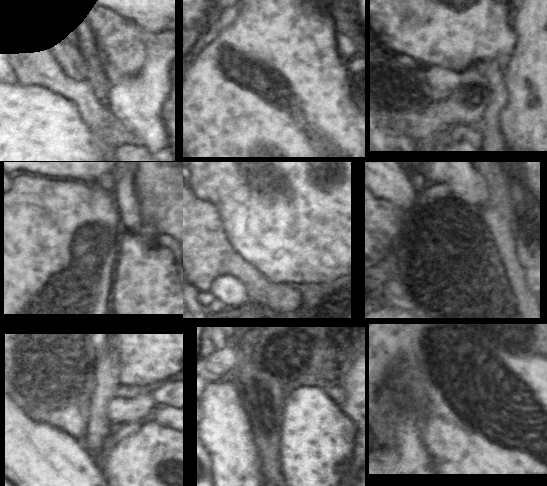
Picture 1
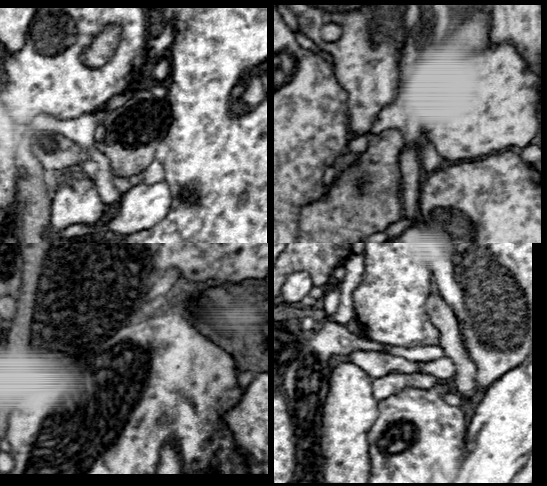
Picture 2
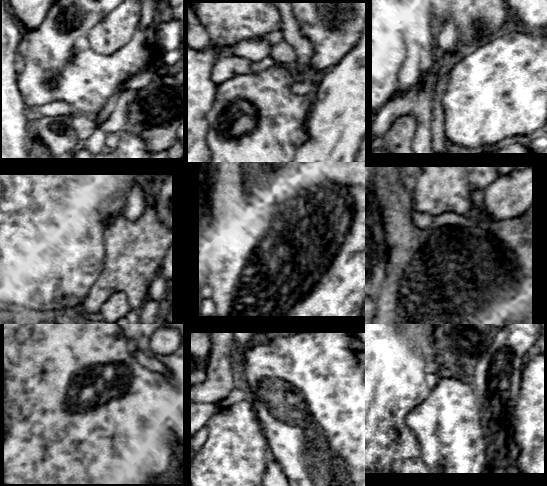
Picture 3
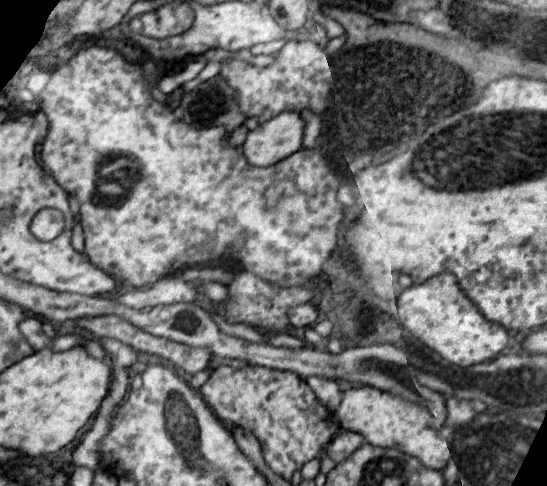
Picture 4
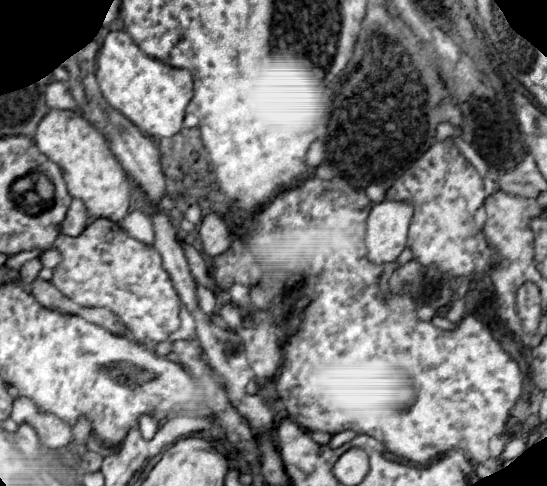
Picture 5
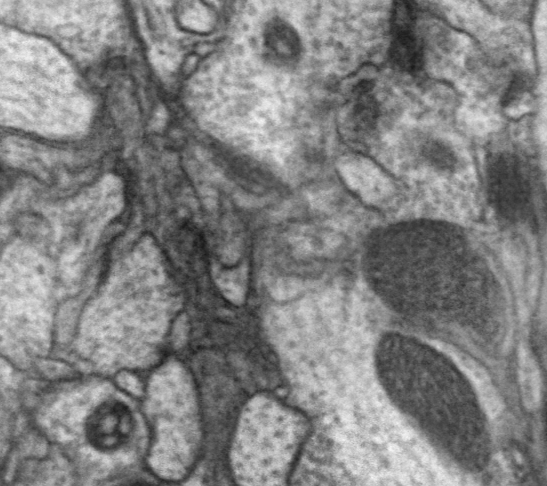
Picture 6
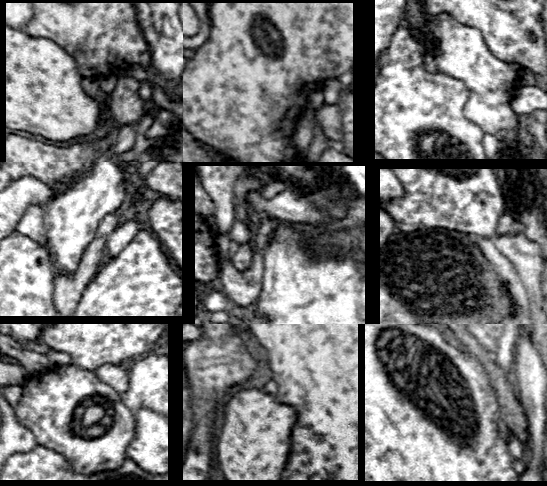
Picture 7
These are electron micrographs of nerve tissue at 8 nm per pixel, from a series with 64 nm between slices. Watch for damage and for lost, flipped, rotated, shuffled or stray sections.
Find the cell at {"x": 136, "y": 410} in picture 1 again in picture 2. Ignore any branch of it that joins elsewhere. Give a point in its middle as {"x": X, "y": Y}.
{"x": 443, "y": 368}

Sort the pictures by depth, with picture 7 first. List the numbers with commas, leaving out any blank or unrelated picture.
7, 6, 5, 4, 3, 2, 1

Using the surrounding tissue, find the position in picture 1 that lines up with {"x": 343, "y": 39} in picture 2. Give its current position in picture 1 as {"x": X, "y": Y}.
{"x": 157, "y": 48}

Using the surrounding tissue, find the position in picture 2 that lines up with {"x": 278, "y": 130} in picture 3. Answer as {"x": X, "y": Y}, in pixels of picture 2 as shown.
{"x": 444, "y": 443}

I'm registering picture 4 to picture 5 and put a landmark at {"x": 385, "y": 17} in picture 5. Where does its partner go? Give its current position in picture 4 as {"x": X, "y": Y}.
{"x": 466, "y": 72}

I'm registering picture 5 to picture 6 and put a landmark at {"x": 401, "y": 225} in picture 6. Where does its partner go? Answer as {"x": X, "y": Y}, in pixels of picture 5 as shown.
{"x": 384, "y": 179}

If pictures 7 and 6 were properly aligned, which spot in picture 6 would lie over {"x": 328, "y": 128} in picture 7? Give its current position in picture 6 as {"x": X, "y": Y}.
{"x": 341, "y": 126}

